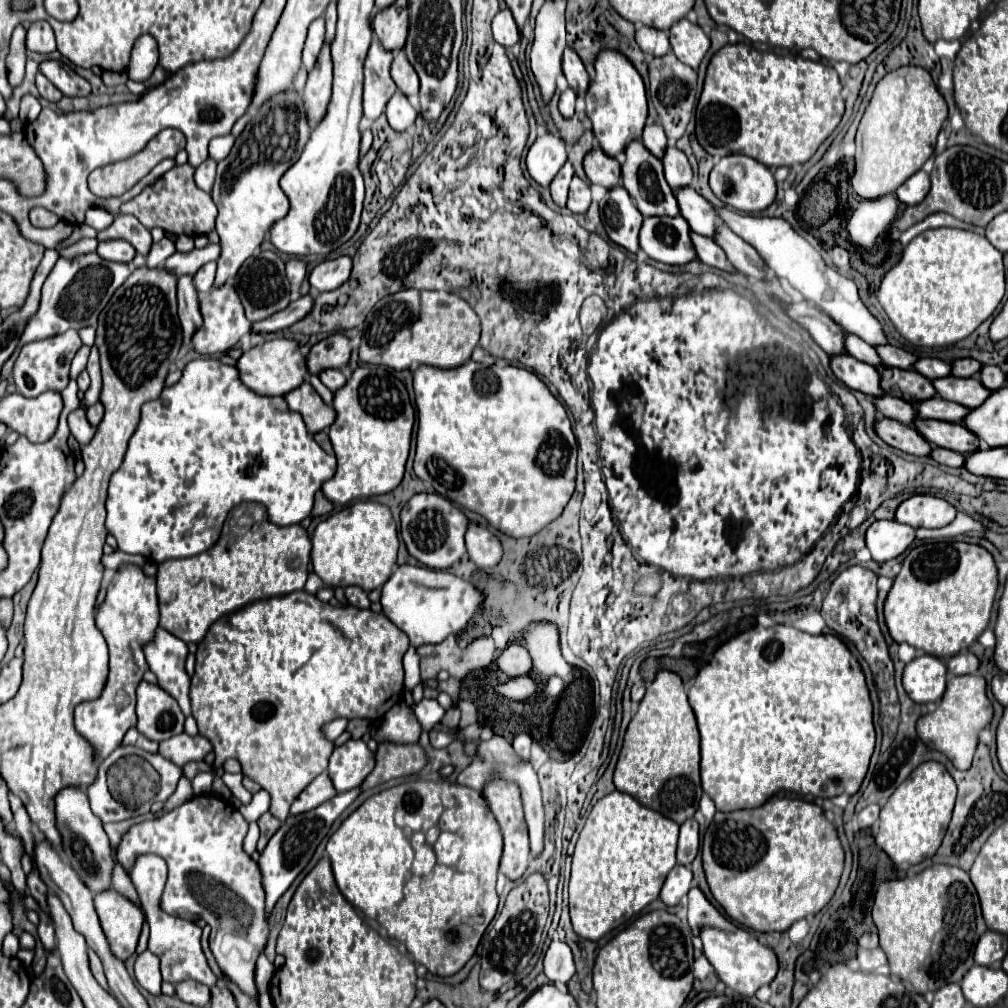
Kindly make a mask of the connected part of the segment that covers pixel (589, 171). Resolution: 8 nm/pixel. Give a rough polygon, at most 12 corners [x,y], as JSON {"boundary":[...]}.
{"boundary":[[599,146],[585,154],[589,182],[613,188],[621,180],[621,164]]}

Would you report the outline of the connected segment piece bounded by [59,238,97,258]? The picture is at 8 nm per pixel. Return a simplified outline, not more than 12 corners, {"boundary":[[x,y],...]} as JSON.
{"boundary":[[81,238],[59,250],[63,256],[95,252],[95,238]]}

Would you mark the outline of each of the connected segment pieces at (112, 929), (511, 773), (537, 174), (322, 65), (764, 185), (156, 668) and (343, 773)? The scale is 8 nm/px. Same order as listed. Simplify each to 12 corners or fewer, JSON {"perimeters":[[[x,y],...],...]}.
{"perimeters":[[[115,890],[95,910],[113,956],[135,954],[143,912]],[[503,736],[479,742],[457,776],[475,790],[495,774],[521,788],[533,858],[543,852],[545,812],[537,772]],[[541,134],[527,152],[531,178],[549,186],[567,160],[567,144]],[[325,42],[309,72],[303,102],[311,128],[331,100],[331,54]],[[741,154],[721,158],[709,186],[725,206],[761,212],[773,172]],[[157,628],[143,646],[157,686],[191,716],[187,644]],[[347,740],[329,758],[337,792],[357,788],[375,754],[363,740]]]}

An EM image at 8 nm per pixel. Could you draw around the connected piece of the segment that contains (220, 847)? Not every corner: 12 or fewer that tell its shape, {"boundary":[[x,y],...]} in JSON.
{"boundary":[[203,794],[133,824],[115,856],[165,858],[159,908],[211,926],[221,972],[257,998],[265,892],[247,822]]}

